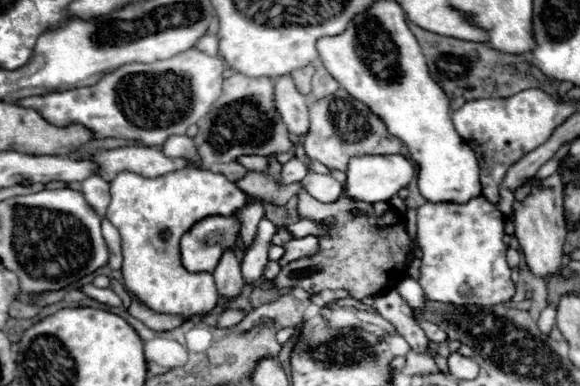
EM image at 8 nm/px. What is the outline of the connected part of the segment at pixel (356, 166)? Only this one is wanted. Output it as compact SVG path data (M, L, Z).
M364 155L364 157L352 157L348 161L346 169L346 185L344 193L352 197L354 201L366 201L366 203L378 203L378 201L390 201L402 187L410 183L410 179L416 175L416 167L410 159L402 155Z

